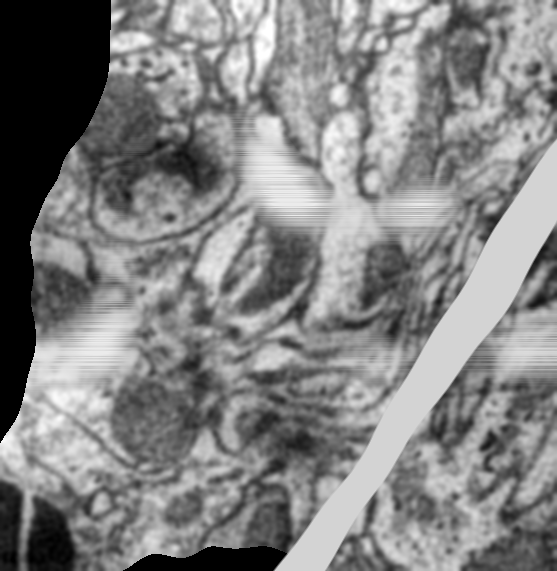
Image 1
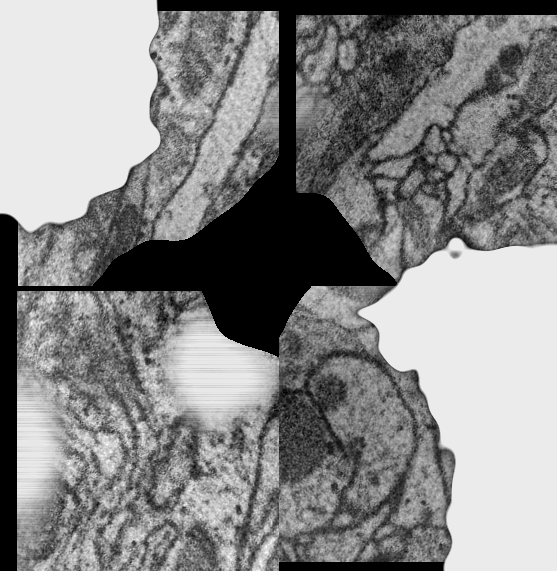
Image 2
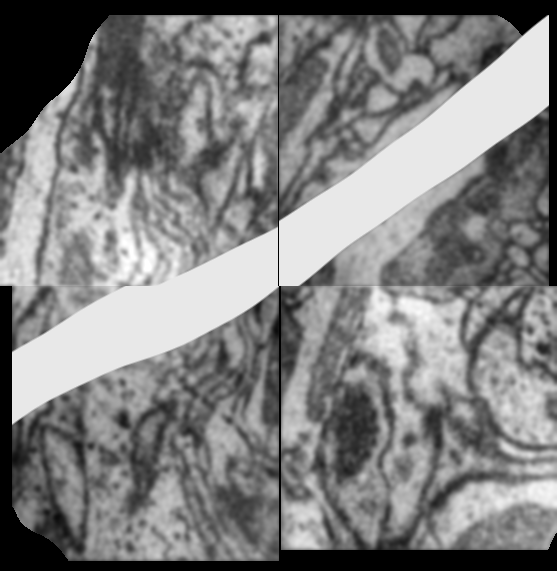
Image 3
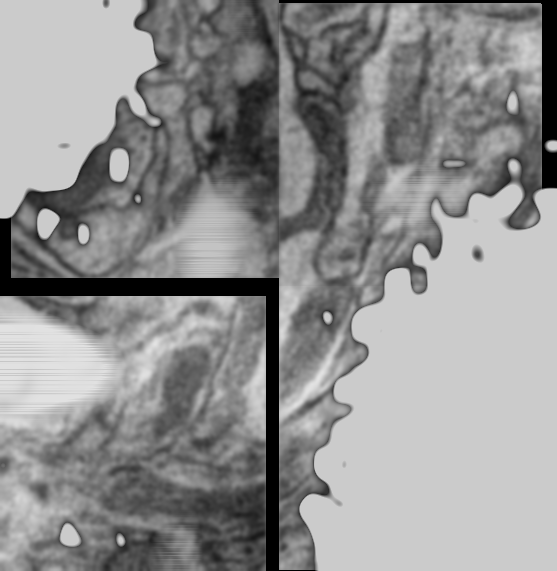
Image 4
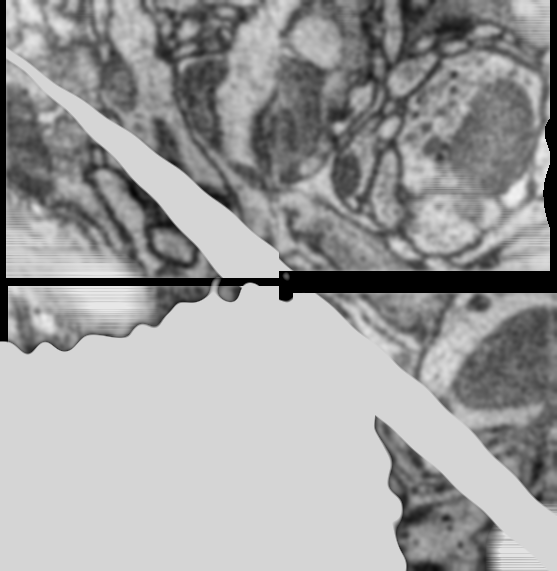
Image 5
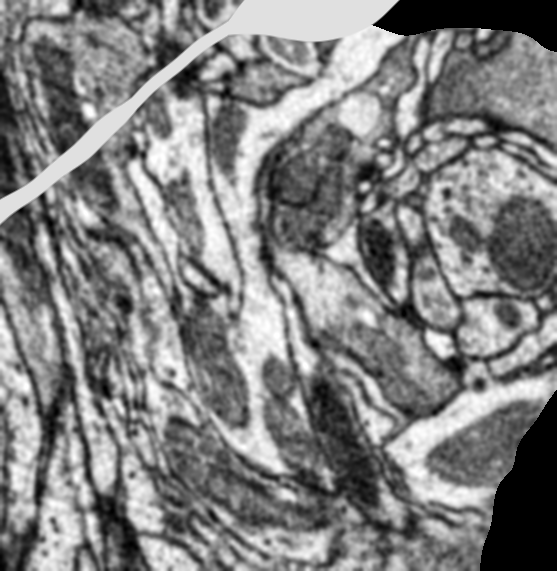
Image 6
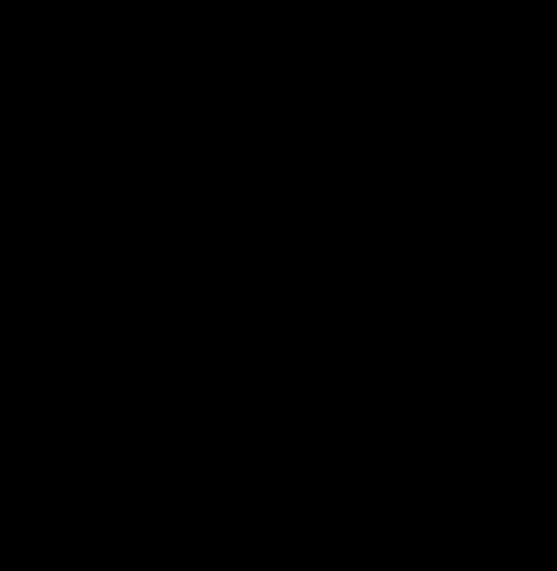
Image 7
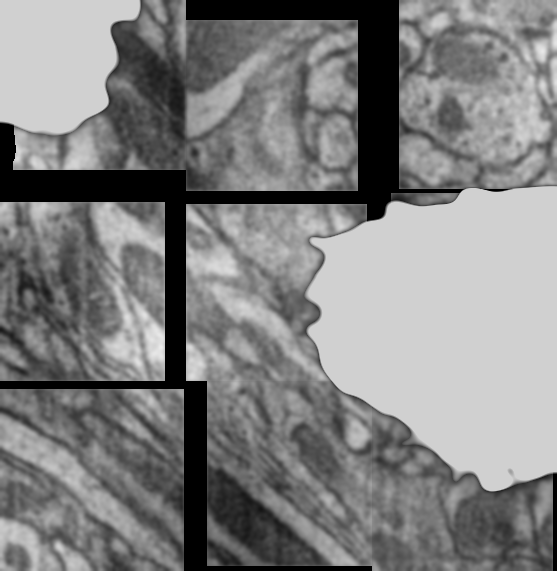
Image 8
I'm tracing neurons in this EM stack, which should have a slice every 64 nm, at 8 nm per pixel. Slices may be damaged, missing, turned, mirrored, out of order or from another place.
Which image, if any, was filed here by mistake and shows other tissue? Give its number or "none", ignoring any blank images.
none

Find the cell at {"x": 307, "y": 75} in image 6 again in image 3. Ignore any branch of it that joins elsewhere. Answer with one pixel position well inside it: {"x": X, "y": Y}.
{"x": 383, "y": 51}

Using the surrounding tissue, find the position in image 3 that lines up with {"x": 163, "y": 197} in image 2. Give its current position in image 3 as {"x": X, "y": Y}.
{"x": 82, "y": 102}

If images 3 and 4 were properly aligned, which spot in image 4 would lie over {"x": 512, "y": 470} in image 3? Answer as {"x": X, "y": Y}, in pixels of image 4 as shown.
{"x": 52, "y": 310}

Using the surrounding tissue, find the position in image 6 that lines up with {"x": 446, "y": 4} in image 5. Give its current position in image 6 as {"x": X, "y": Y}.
{"x": 475, "y": 98}

